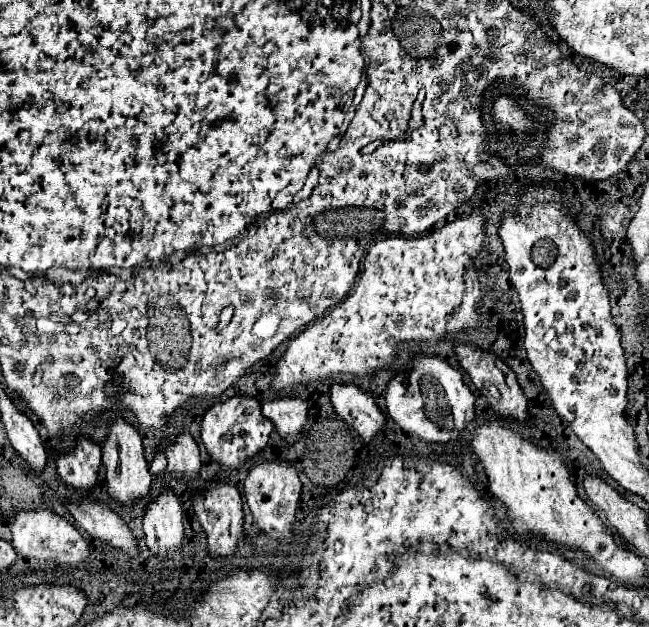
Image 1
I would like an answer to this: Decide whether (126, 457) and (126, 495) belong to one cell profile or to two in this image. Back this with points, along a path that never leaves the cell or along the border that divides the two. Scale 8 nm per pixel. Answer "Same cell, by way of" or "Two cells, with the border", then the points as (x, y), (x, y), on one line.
Same cell, by way of (125, 477)

